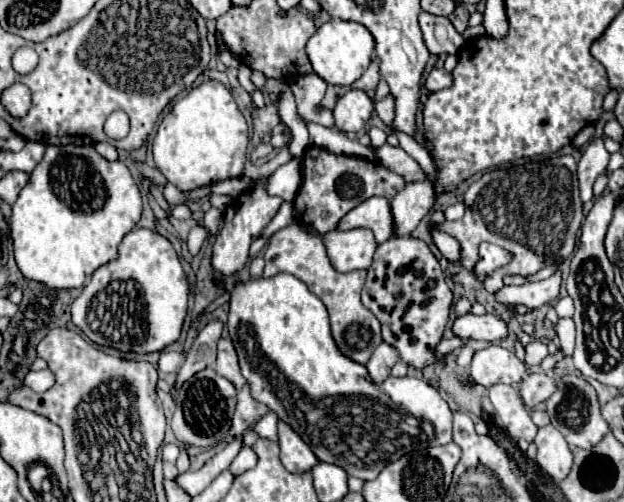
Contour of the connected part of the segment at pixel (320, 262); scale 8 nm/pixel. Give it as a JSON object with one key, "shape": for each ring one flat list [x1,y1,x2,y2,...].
{"shape":[[299,224,285,226,283,230,275,232,267,244,265,250,265,278,271,278,279,272,289,272,295,278,299,278,329,310,331,318,331,332,339,346,339,350,361,364,367,364,373,350,383,342,381,338,381,326,379,320,373,316,371,310,367,310,359,298,361,286,365,282,367,272,365,270,353,270,347,274,337,272,327,256,327,248,323,244,323,238,319,234,311,234,309,230,303,230]]}

